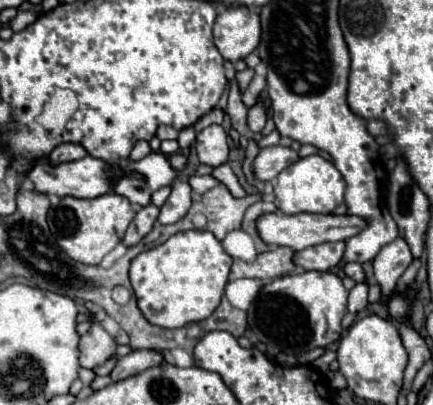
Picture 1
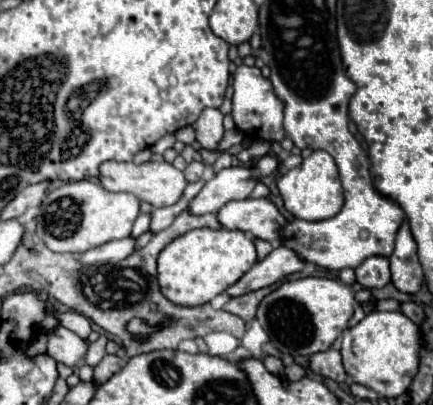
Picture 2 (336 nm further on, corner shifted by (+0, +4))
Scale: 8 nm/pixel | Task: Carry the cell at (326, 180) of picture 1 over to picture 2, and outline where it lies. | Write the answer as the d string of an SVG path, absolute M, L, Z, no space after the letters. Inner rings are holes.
M314 151L302 161L302 165L290 169L278 179L278 191L284 199L284 207L298 219L304 221L322 221L334 217L344 203L342 185L334 159L326 151Z

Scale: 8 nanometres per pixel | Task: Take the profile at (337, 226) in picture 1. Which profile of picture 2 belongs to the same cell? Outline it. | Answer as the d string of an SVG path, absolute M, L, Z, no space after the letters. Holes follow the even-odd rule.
M270 199L230 201L218 211L216 219L224 229L240 229L270 243L280 239L278 229L286 225L284 215Z

